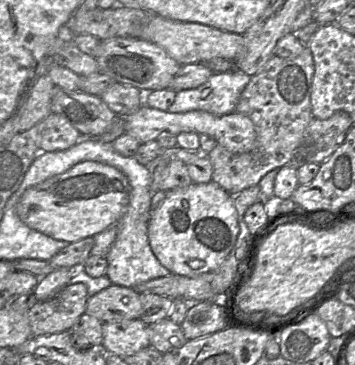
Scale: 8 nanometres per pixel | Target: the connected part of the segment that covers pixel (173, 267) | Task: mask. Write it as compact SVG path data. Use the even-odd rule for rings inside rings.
M214 181L192 183L187 187L167 192L163 201L151 210L148 222L149 244L154 255L171 274L187 277L214 272L231 251L238 233L238 213L234 205L234 196Z

